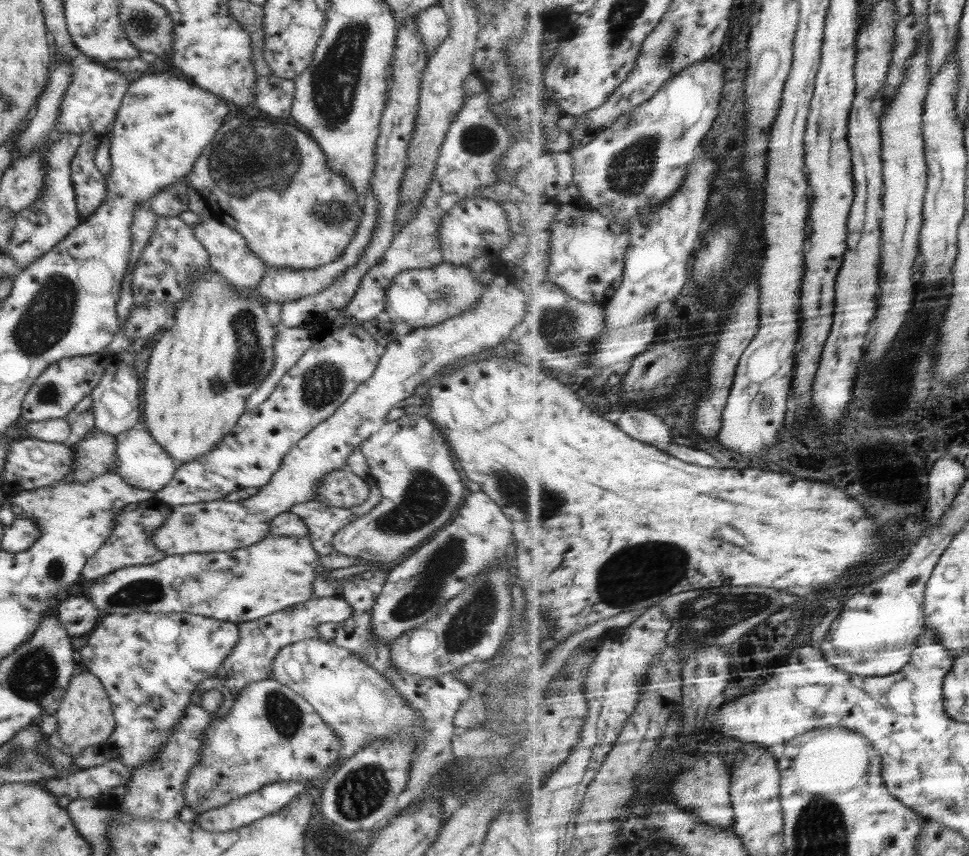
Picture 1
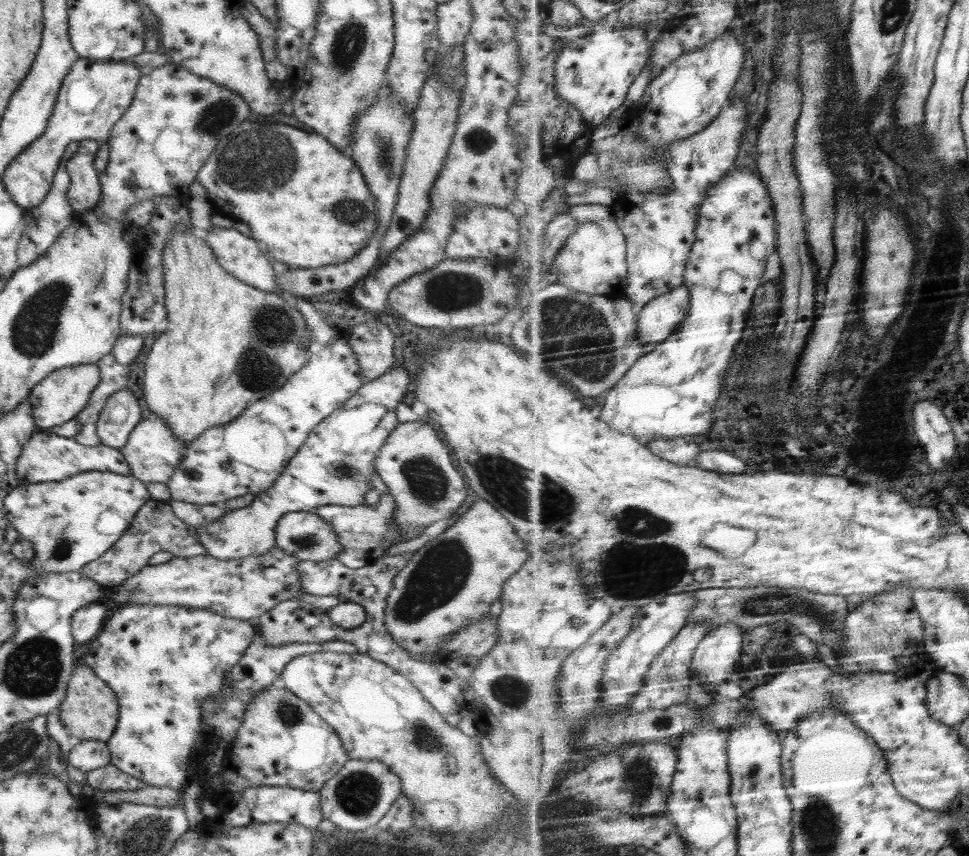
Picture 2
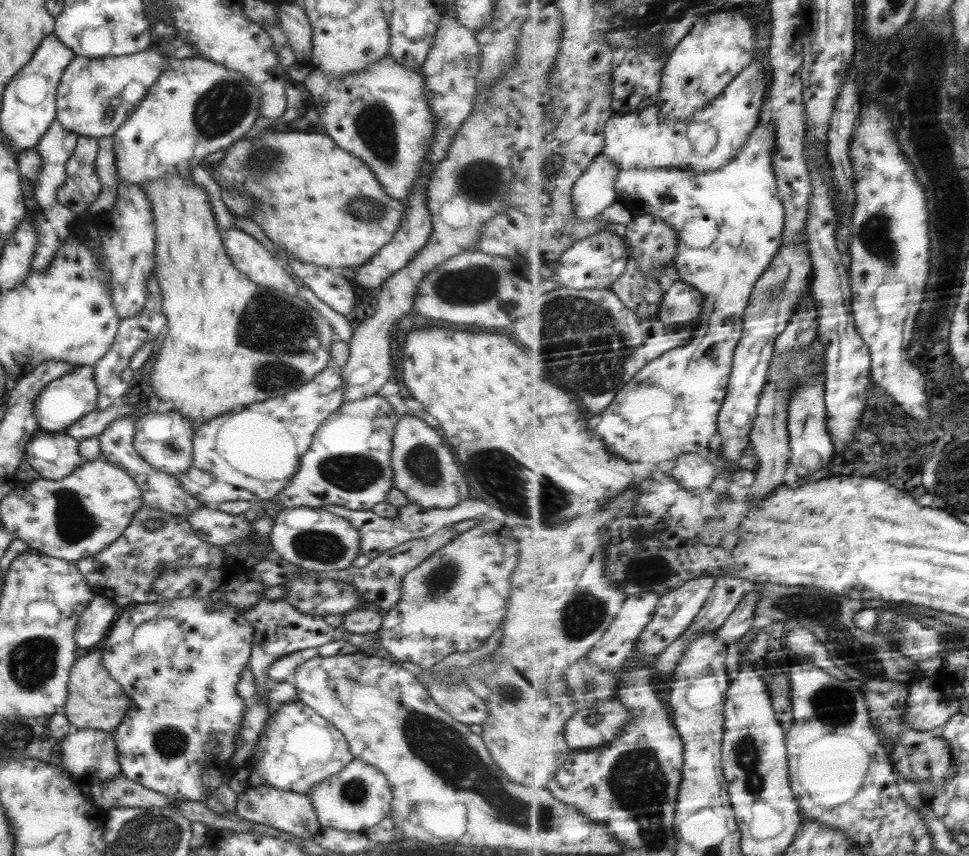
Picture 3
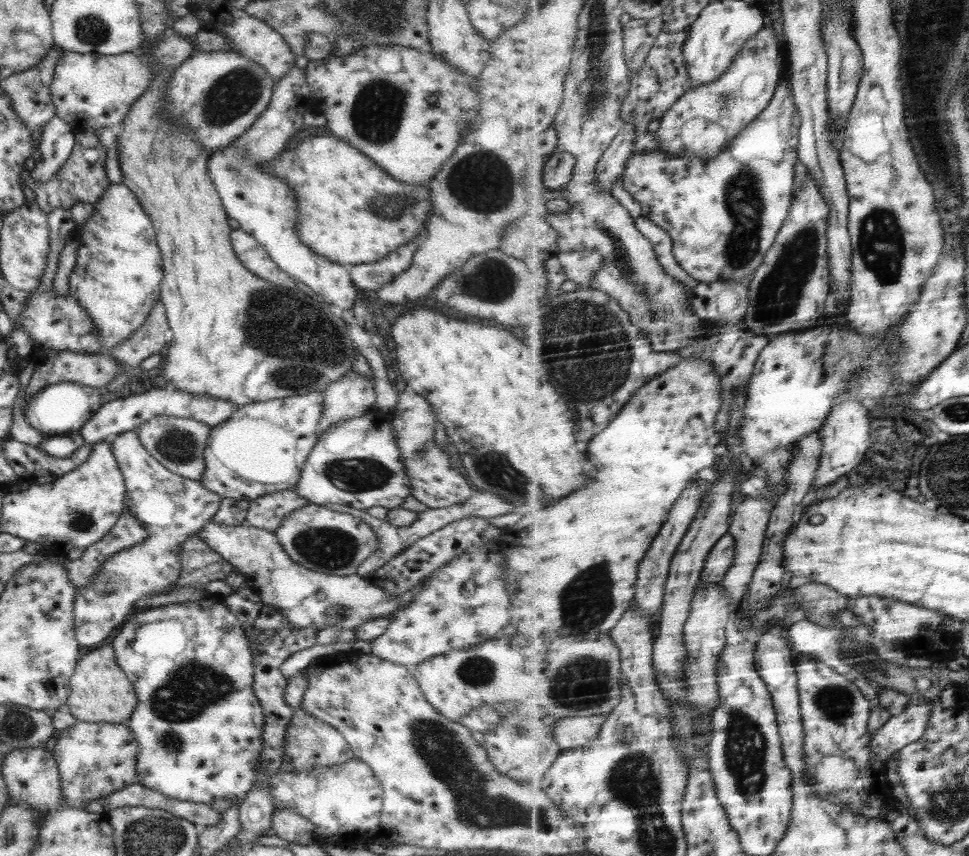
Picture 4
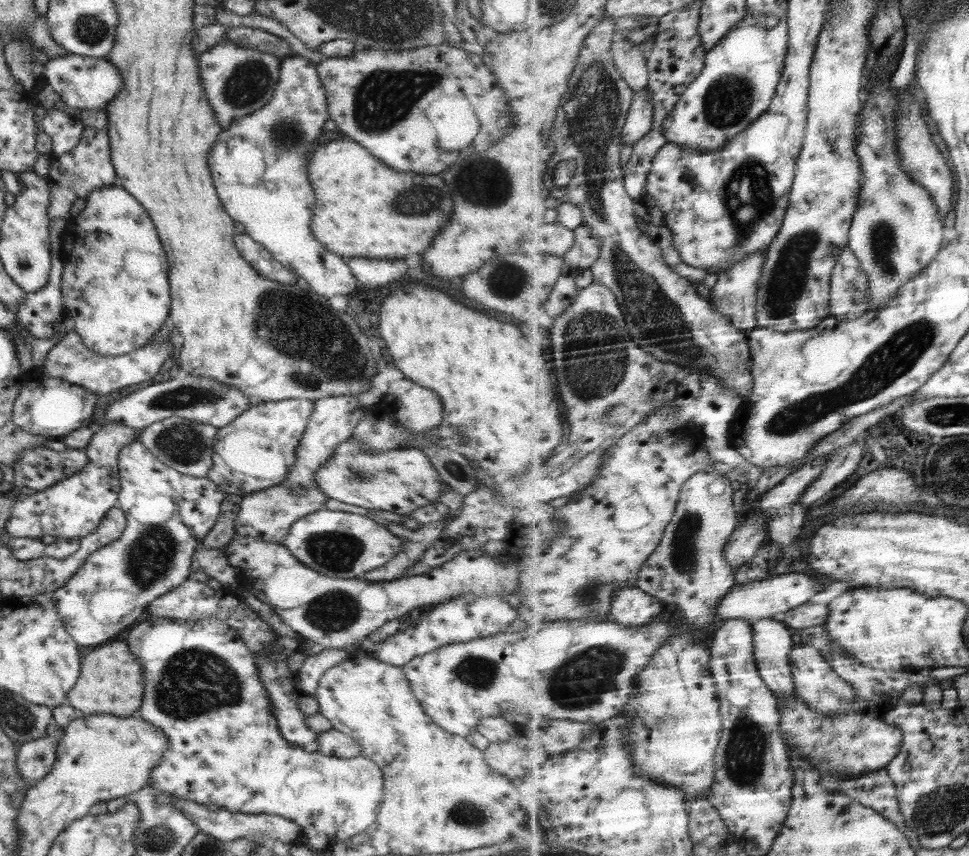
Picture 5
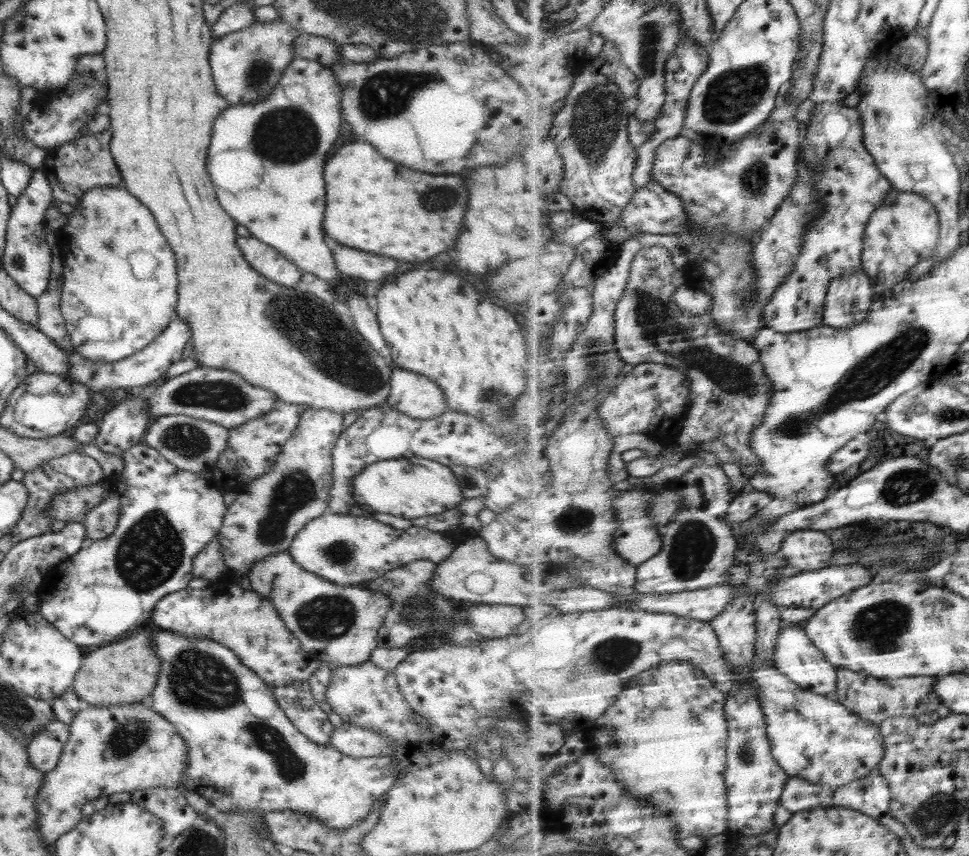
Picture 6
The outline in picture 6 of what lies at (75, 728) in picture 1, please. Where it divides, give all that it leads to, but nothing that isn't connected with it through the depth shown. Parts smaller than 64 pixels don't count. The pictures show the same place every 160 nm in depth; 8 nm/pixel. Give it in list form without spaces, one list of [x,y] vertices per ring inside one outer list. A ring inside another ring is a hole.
[[[150,630],[140,632],[135,637],[110,642],[91,651],[83,657],[73,692],[92,706],[123,706],[148,701],[160,674],[160,659],[151,646],[152,635]]]

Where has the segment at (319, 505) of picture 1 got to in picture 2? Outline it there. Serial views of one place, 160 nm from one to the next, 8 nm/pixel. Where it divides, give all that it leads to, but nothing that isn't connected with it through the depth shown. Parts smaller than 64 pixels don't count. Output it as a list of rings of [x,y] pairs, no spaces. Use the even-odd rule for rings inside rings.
[[[383,494],[380,500],[372,505],[344,506],[324,505],[310,510],[323,518],[340,538],[342,552],[338,552],[335,560],[342,562],[350,569],[365,568],[368,564],[380,562],[384,552],[392,545],[410,540],[409,534],[405,534],[393,517],[395,510],[395,498],[390,494]]]

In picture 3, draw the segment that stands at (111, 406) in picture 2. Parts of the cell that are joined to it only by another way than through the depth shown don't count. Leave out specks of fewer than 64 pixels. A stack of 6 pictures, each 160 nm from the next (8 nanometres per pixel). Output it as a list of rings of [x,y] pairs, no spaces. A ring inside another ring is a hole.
[[[126,415],[119,419],[112,420],[105,428],[105,431],[98,436],[98,440],[102,458],[108,459],[112,463],[116,462],[120,468],[124,469],[129,476],[136,481],[138,488],[141,490],[143,505],[146,505],[151,509],[169,512],[172,516],[183,519],[189,515],[189,512],[192,512],[197,508],[212,506],[210,502],[202,502],[201,500],[194,498],[192,494],[185,492],[177,477],[156,470],[141,458],[135,451],[133,445],[136,419],[137,418],[134,415]]]

